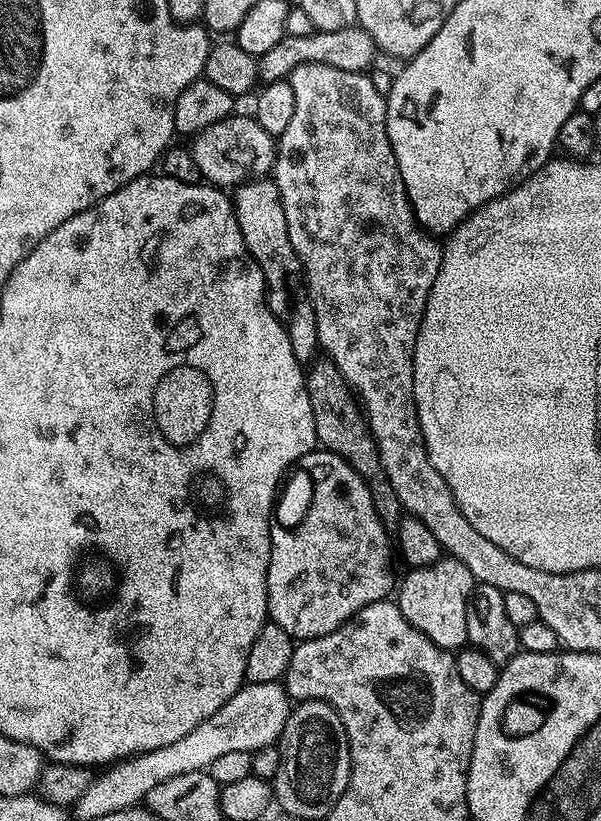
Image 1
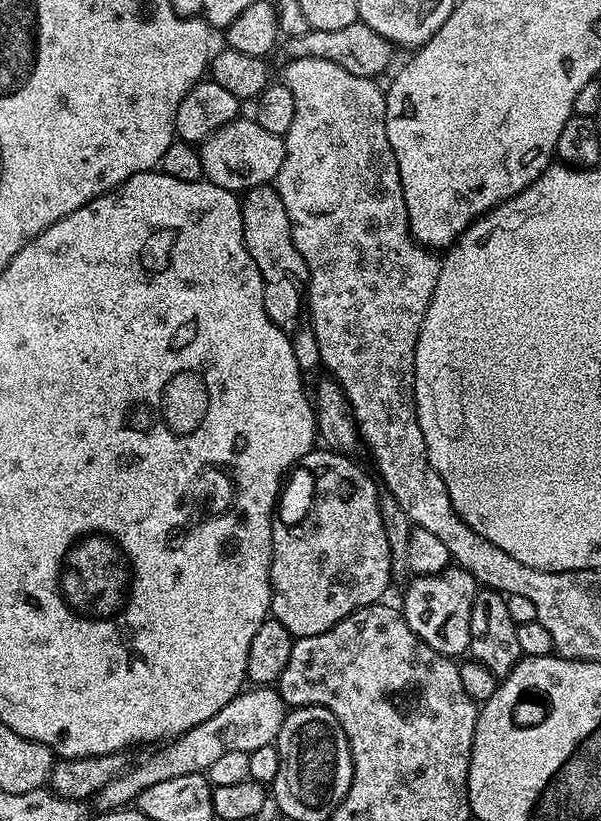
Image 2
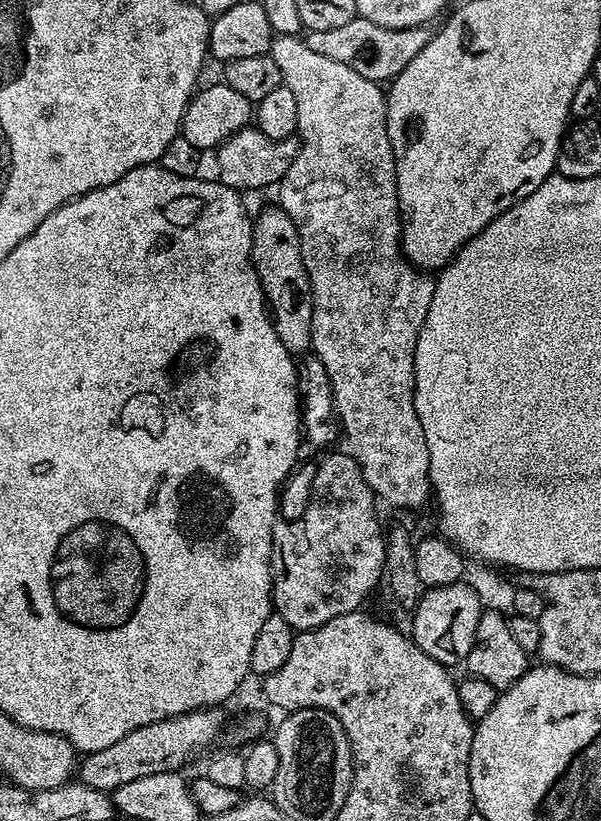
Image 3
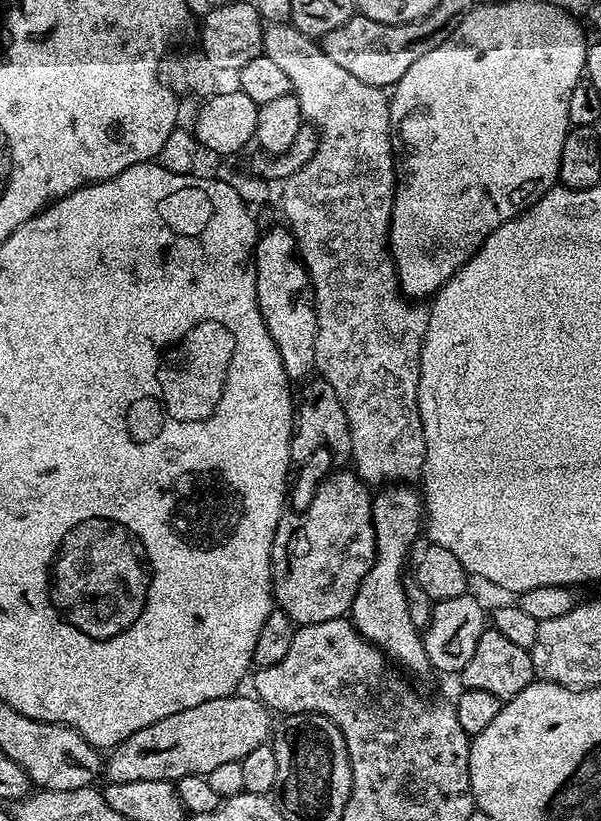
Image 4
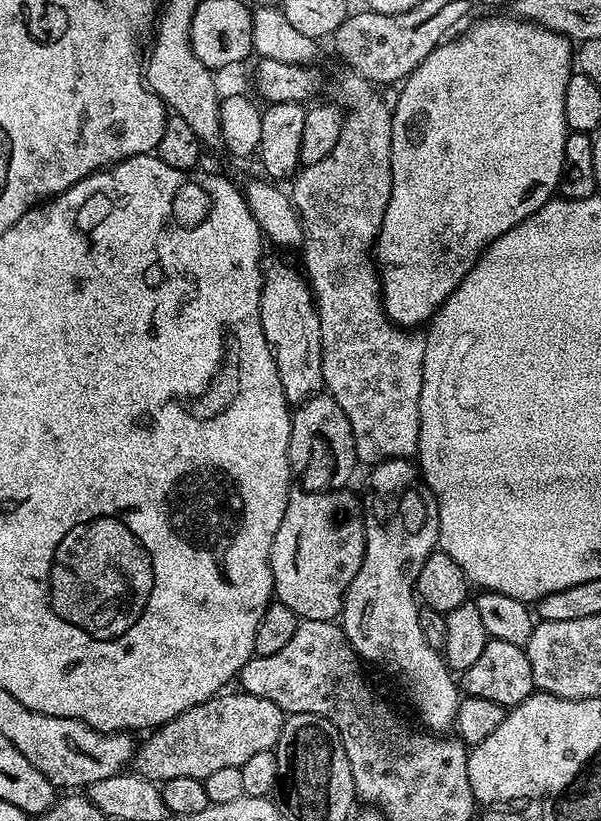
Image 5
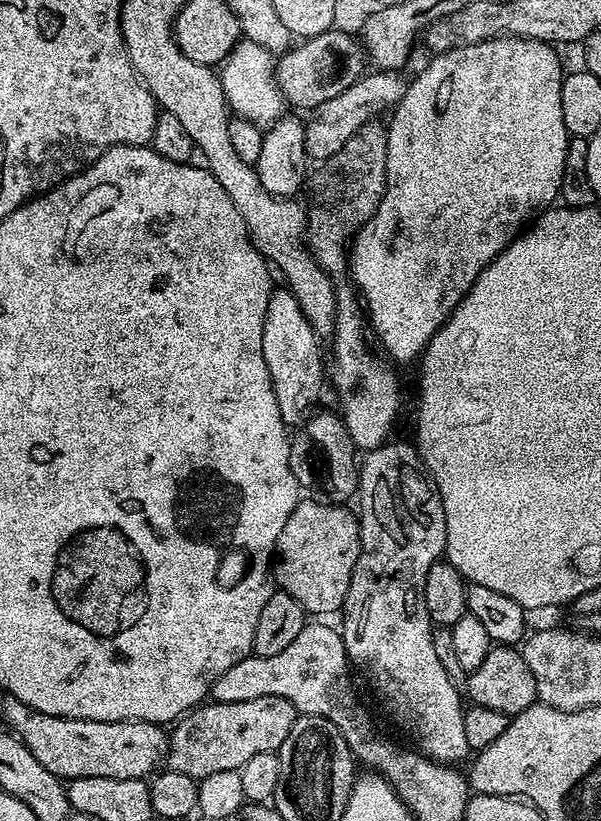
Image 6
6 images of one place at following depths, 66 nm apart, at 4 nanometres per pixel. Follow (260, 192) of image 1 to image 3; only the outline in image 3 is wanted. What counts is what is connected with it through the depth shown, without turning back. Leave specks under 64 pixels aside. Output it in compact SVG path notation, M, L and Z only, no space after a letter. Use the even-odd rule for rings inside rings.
M273 206L255 213L252 222L252 265L260 279L264 302L282 346L293 354L307 353L312 346L312 287L298 242L298 230L283 208Z

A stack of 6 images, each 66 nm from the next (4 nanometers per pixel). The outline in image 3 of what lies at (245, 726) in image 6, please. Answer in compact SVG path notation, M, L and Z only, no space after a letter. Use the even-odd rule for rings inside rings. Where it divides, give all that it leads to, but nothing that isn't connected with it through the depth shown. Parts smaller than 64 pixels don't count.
M220 706L199 708L184 716L150 722L150 726L138 726L138 730L130 730L126 738L118 738L118 742L106 746L106 750L87 753L78 764L79 783L110 794L118 790L118 786L134 782L134 778L183 769L183 764L190 763L199 752L206 751L219 738L224 728L224 711Z

